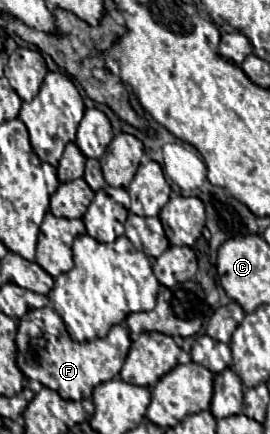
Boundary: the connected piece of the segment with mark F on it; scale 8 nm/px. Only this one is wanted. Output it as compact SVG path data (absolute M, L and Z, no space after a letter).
M46 306L30 310L18 322L18 368L26 378L38 380L66 400L90 400L92 390L98 384L108 382L120 374L130 344L130 332L120 324L116 324L106 338L98 338L94 342L74 342L56 310Z

